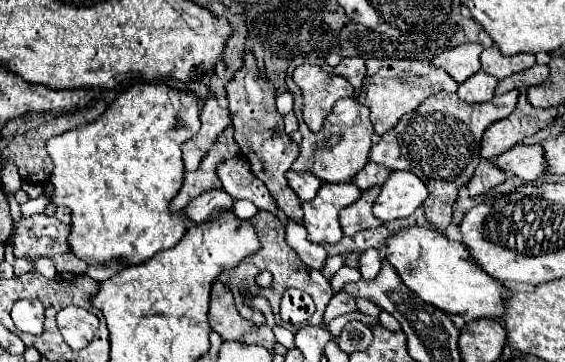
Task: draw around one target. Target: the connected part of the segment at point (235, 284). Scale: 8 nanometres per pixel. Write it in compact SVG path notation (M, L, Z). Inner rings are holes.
M258 212L250 222L254 224L254 228L256 228L256 232L258 232L258 238L260 238L260 242L262 242L262 250L260 250L258 254L246 258L246 260L244 260L242 264L238 264L234 270L226 270L226 272L222 272L218 280L224 282L224 284L234 292L234 300L236 300L236 304L244 306L242 288L246 288L248 292L254 290L254 288L256 288L254 278L256 278L260 272L268 270L268 272L272 274L272 288L256 288L254 292L256 292L258 296L264 296L264 298L270 300L272 310L274 310L274 316L276 316L276 322L278 322L280 326L292 330L294 334L296 334L300 328L304 328L304 326L318 326L318 324L322 324L322 316L324 316L326 304L328 304L330 298L334 296L334 292L332 292L332 288L330 288L330 282L328 282L320 272L308 268L308 266L298 258L298 254L286 244L286 238L284 238L284 226L282 226L282 222L280 222L274 214L270 214L270 212ZM288 288L300 288L300 290L308 292L308 294L314 298L316 312L312 314L312 318L310 318L308 322L304 322L304 324L296 324L296 326L294 326L294 324L288 324L288 322L284 322L284 320L280 318L280 298L282 298L282 294L284 294Z

